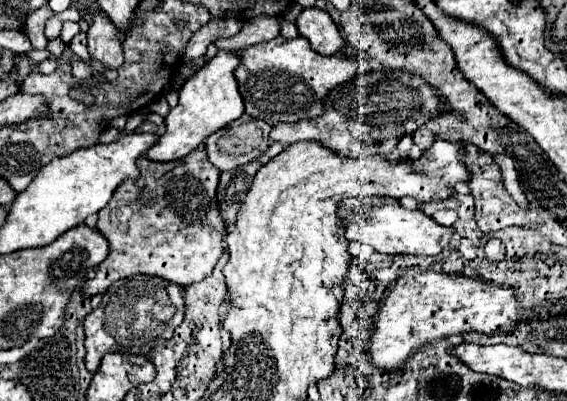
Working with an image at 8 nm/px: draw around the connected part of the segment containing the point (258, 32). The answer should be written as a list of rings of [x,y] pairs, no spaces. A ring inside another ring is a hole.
[[[255,18],[253,22],[245,22],[241,32],[231,38],[221,38],[215,42],[217,50],[233,52],[251,44],[273,40],[279,34],[279,20],[277,18]]]

